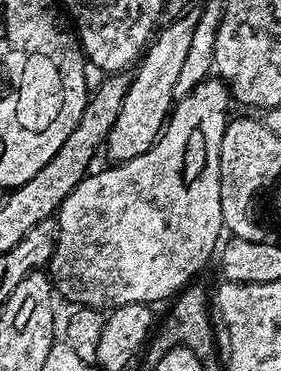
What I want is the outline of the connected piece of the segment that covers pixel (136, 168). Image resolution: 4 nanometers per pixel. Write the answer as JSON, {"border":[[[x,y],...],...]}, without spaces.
{"border":[[[207,78],[194,87],[188,103],[194,108],[189,108],[186,102],[179,103],[171,111],[162,135],[144,154],[110,166],[114,168],[87,175],[58,209],[52,276],[61,291],[63,288],[72,299],[79,300],[79,305],[98,306],[101,300],[111,300],[114,306],[153,305],[154,300],[173,297],[179,290],[185,289],[185,284],[209,262],[210,255],[213,252],[215,255],[220,244],[218,232],[223,231],[220,142],[228,123],[226,107],[232,104],[232,93],[221,79]]]}

